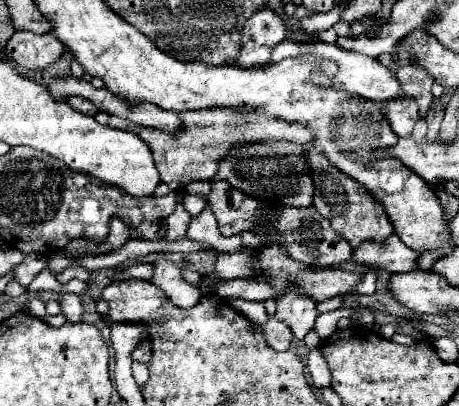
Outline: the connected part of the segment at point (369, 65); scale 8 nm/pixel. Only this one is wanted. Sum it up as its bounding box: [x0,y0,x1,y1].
[271,41,405,101]

